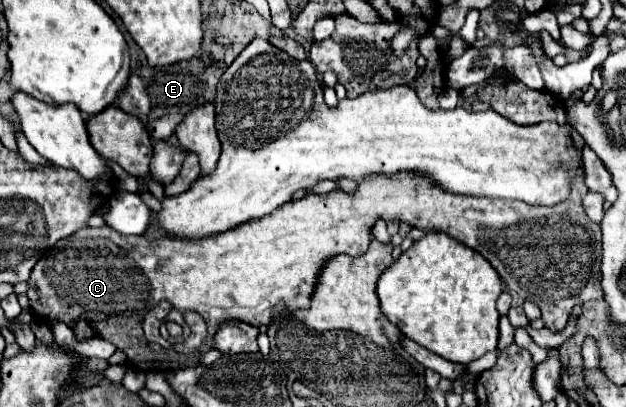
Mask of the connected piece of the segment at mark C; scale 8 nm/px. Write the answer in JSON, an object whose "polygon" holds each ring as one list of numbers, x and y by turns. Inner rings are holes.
{"polygon":[[583,171,579,179,575,179,571,199,555,207,533,207,507,199,467,199,465,195,447,195,445,191,435,191,431,183,423,183,423,179,411,179,411,175,407,175,407,179,365,179,363,183,359,183,355,195,349,195,345,191,317,195,309,191,303,199,289,201,287,205,275,209,263,219,251,219,225,233,215,233,203,239,159,237,155,241,147,241,143,235,119,235,107,225,101,229,85,227,71,237,69,247,53,247,43,253,27,281,27,297,35,311,35,321,45,321,47,325,63,321,65,325,73,327,75,321,83,319,93,327,99,339,111,341,119,351,127,355,127,361,133,363,133,367,137,367,139,371,171,371,171,365,187,367,195,365,197,359,191,361,193,355,179,355,171,349,163,349,161,345,147,343,141,323,143,317,161,301,171,303,171,311,181,311,181,317,167,316,163,323,169,321,181,325,185,338,191,332,182,318,184,311,197,311,209,321,209,311,213,307,235,307,237,321,247,321,255,327,269,325,269,317,277,309,295,311,299,307,307,307,311,291,315,287,315,279,319,275,319,267,323,267,325,259,337,253,347,253,353,257,361,255,369,247,371,227,377,219,399,219,423,231,443,231,459,243,481,253,495,267,495,271,501,275,511,291,539,305,547,329,561,331,567,323,567,315,571,315,577,303,603,299,603,289,599,285,601,229,585,215,581,203,583,193,587,193,587,187,583,183]]}

